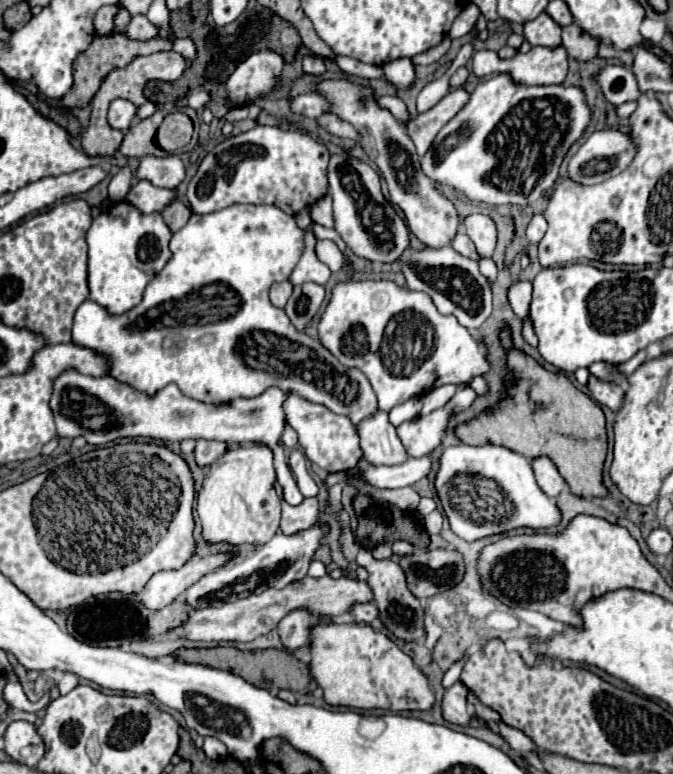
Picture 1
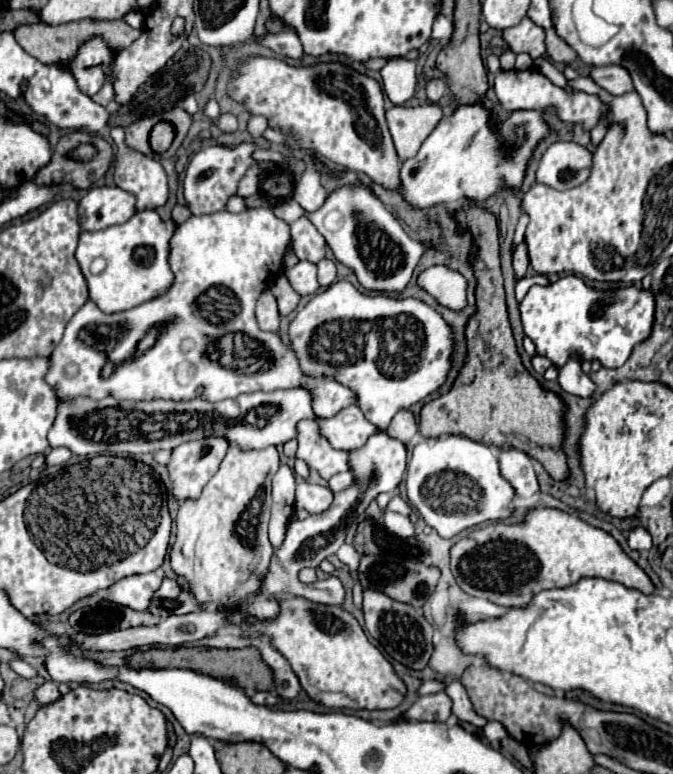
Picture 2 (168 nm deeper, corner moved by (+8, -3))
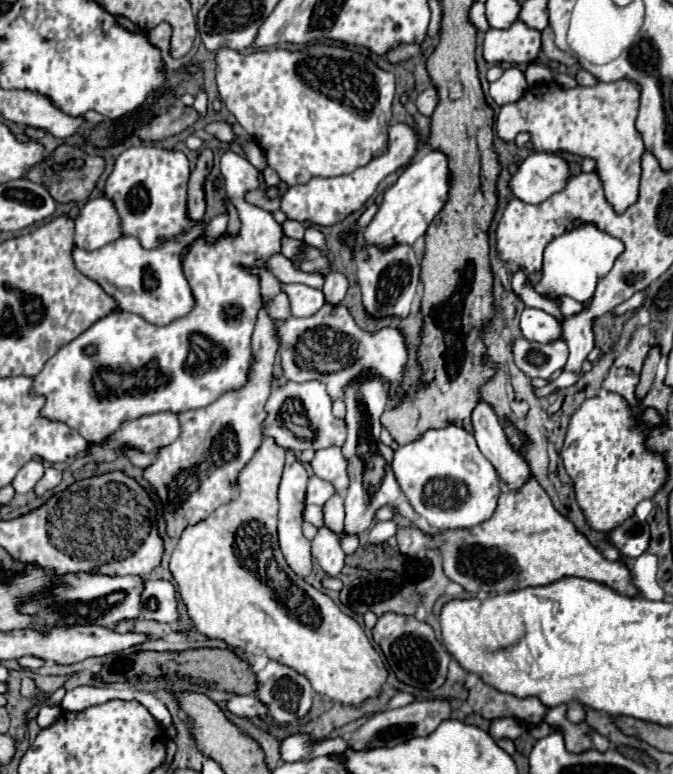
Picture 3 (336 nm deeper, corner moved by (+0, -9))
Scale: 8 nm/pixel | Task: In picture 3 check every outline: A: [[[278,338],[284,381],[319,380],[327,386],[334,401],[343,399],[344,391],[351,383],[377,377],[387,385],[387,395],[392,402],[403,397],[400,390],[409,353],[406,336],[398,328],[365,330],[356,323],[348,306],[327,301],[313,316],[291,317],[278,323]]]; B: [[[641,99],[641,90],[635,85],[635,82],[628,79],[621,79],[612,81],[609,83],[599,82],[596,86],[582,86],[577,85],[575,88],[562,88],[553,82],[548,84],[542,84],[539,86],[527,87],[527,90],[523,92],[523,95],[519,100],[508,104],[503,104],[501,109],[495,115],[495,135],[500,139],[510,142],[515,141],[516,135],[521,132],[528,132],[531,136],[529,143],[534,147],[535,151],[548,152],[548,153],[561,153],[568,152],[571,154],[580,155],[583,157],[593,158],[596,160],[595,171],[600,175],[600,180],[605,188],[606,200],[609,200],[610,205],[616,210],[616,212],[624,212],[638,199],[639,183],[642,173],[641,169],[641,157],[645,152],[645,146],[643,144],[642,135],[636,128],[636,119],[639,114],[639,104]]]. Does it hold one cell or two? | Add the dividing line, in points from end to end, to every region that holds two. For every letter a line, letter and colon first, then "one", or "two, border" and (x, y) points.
A: one
B: one

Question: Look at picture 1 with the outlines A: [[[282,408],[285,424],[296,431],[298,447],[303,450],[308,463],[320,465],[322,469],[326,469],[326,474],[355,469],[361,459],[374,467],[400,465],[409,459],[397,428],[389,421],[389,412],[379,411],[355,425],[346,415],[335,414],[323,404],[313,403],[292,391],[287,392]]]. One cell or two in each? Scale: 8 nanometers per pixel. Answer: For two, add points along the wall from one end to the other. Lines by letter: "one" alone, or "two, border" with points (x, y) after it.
A: two, border (357, 425), (358, 441), (363, 458)

